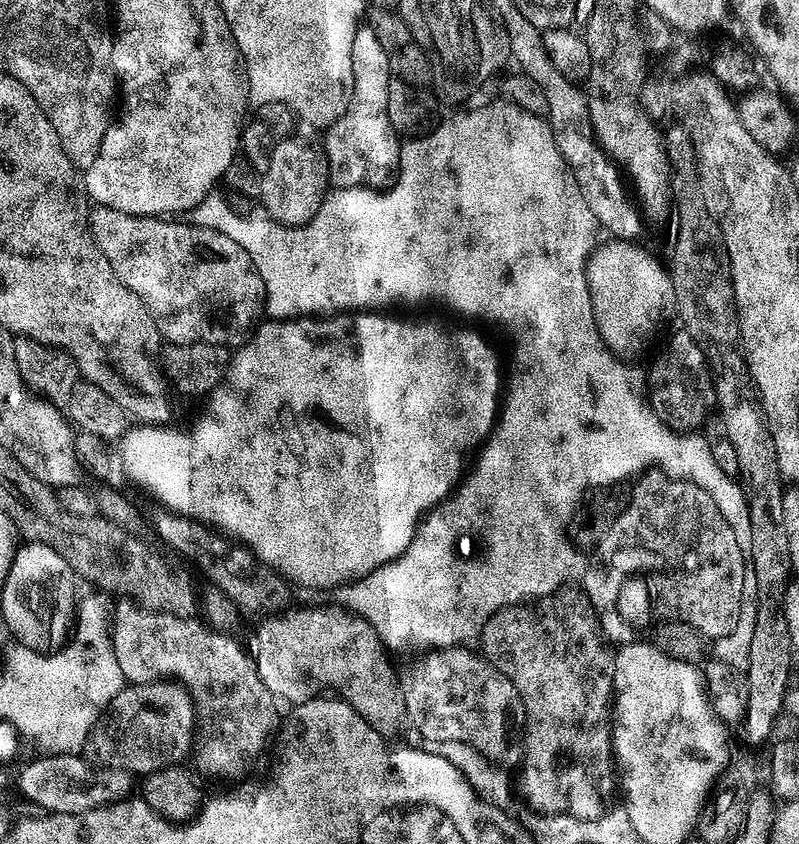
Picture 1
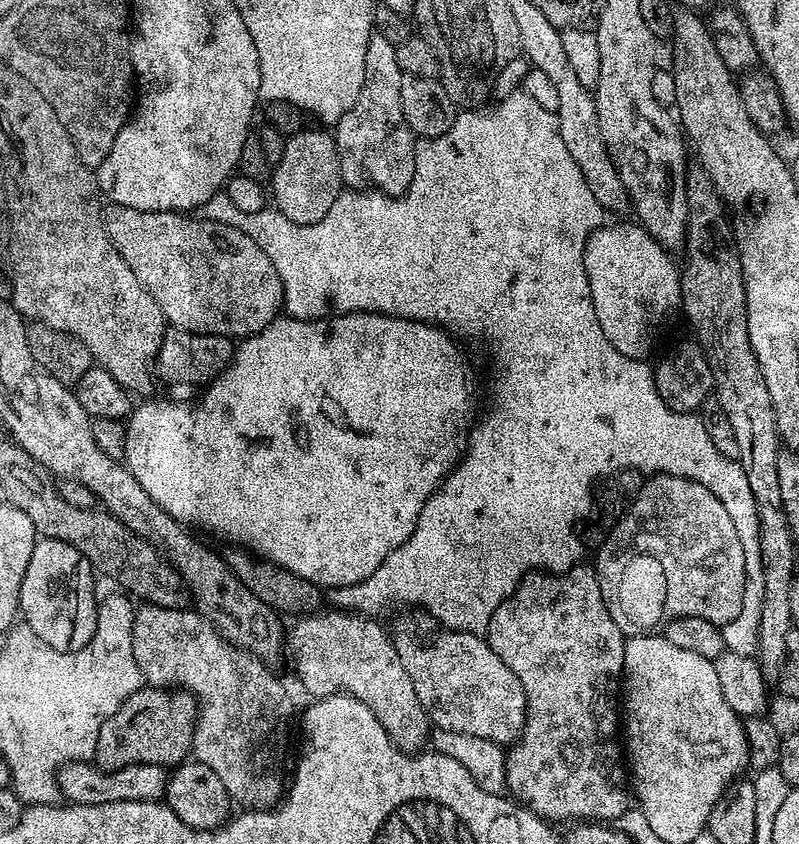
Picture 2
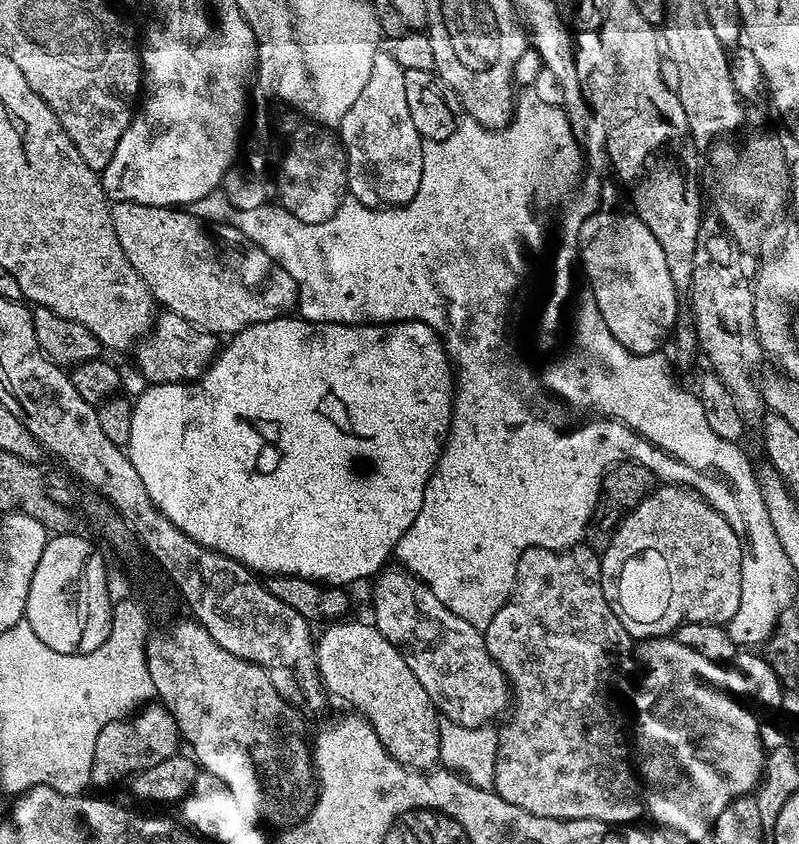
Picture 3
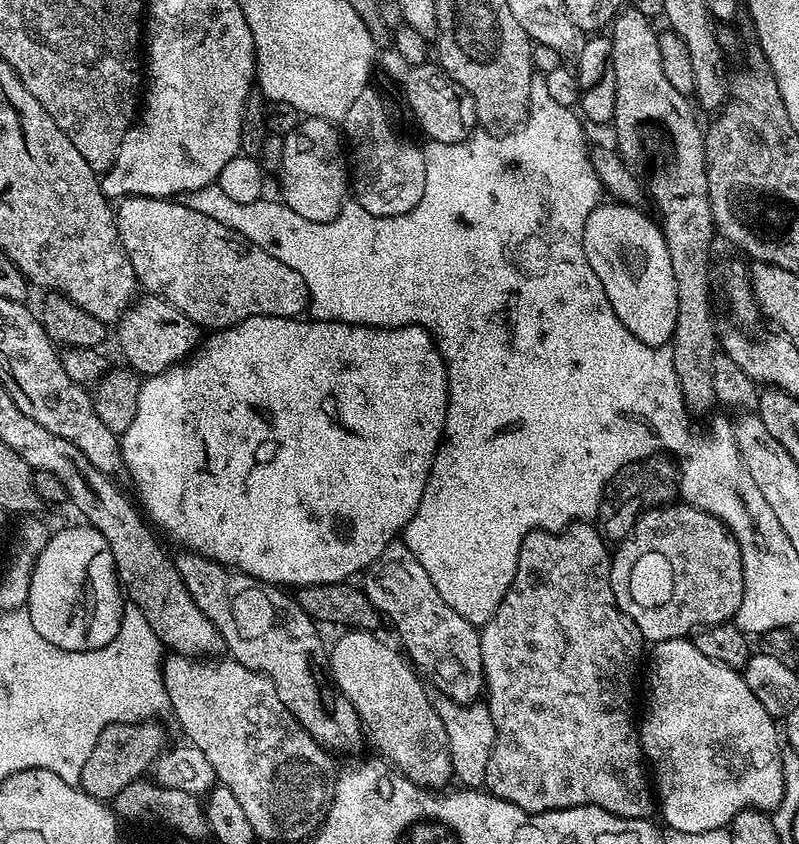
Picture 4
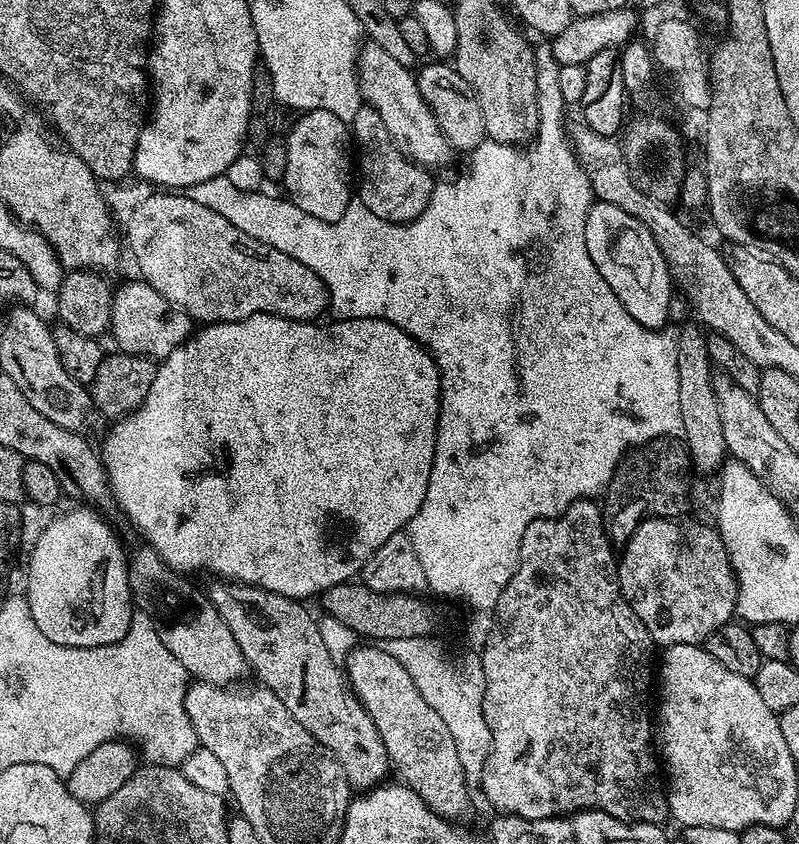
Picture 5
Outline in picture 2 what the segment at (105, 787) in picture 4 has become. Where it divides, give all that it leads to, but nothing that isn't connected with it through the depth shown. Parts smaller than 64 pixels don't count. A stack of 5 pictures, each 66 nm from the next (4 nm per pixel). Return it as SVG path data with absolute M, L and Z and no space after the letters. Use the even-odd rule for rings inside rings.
M141 686L114 715L106 718L98 734L95 767L114 772L134 763L183 764L189 759L195 729L196 697L191 692Z

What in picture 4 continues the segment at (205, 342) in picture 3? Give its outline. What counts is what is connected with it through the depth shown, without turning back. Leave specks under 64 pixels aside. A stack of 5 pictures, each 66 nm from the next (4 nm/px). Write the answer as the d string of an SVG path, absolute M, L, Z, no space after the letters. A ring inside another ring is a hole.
M144 294L133 302L115 325L123 363L141 377L157 376L195 353L202 340L202 329L184 312L167 304L160 296Z

